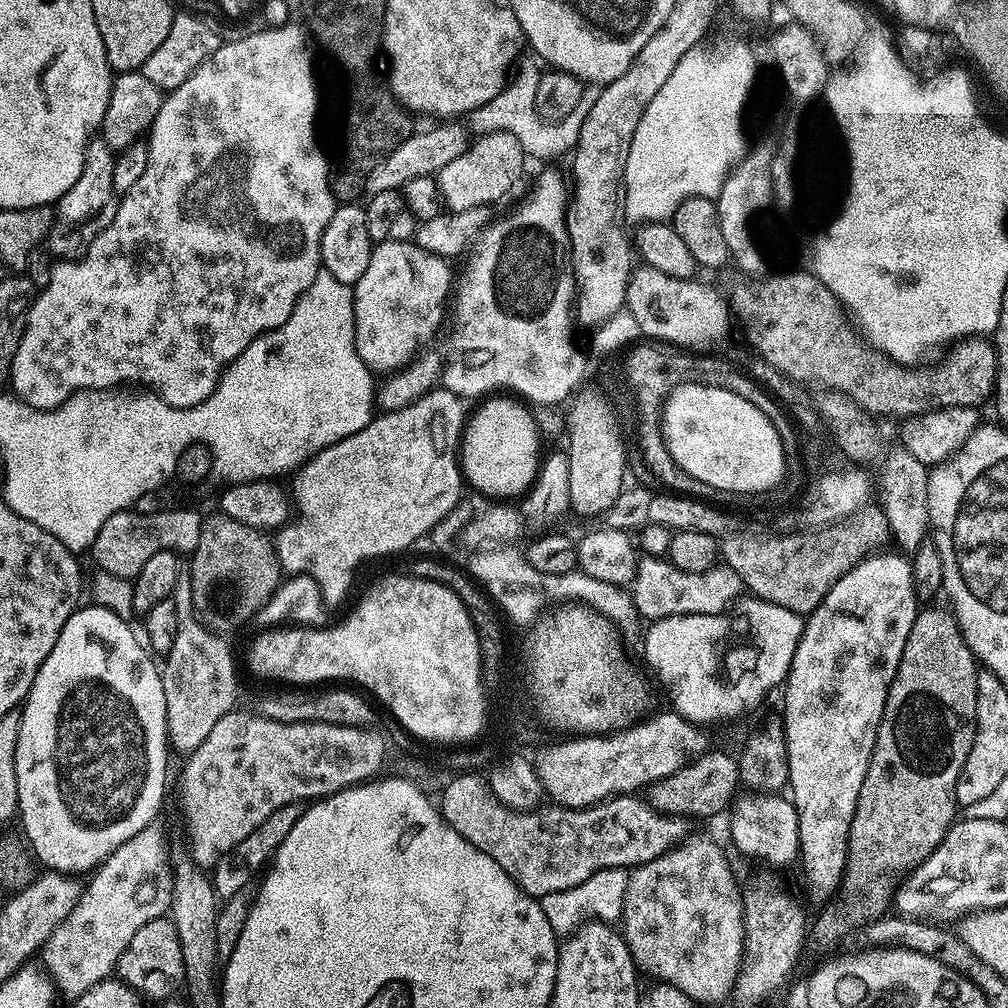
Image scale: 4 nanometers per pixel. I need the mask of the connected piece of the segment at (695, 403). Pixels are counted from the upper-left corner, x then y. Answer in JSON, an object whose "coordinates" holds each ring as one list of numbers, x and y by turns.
{"coordinates":[[681,382,669,391,663,404,660,429,666,446,674,462,678,462,686,474,694,474,698,482,727,492,763,494,782,480,782,442,770,418,745,398,712,384]]}

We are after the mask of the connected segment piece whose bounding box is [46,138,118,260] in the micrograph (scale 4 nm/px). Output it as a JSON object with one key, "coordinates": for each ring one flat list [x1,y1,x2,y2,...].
{"coordinates":[[93,138,88,141,88,148,84,151,82,174,78,174,78,182,74,182,74,186,70,186,70,190,66,190,66,194,61,196,54,205,54,219,46,241,46,249,48,248,49,254,56,256,52,258,75,260,83,256,85,250,94,242,94,238,98,238,98,234,102,234,102,230,106,230,106,226,110,226,110,222,114,222,118,203,118,197,112,188,114,186,115,161,116,156,113,149,108,147,108,143,104,139]]}

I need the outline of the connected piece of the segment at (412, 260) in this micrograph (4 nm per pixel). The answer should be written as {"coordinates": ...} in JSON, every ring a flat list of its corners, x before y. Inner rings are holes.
{"coordinates":[[381,240,373,247,366,274,352,288,356,353,373,373,391,374,408,367,417,359,416,351,439,330,444,320,444,303,449,303,454,288,454,272,452,276,448,264,445,257,430,254,411,240]]}

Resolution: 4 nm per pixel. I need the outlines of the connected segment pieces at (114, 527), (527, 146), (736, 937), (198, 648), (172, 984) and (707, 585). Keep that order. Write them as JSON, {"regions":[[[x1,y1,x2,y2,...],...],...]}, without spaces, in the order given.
{"regions":[[[169,508,152,514,142,514,133,510,125,510,106,518,102,522,102,530,98,530,98,538,94,538,90,555,96,559,96,568,118,579,133,581,138,570,146,566,154,554,174,552,190,554,198,546,201,513,192,508]],[[530,52,521,55,518,60,517,70,519,72,518,76,515,75,498,95,486,105,479,107,478,110,469,113,468,122,471,129,474,132,475,130,478,131,478,134,482,136,495,131,512,133,518,138,525,155,531,159,533,156,536,160,552,162,555,161,552,160,555,156,560,156,563,152,571,153,580,137,579,127,567,128,569,126,567,123,544,120,536,109,538,82,542,71,536,54]],[[695,834,689,835,658,858,654,858,645,864,638,864,635,868,631,869,624,898,623,924,622,935,624,941,630,950,632,961,643,975,645,972,646,975,653,976,653,981,669,984,678,990,682,990,682,994,686,994,700,1006,704,1006,704,1004,720,1004,727,996,731,997,733,995,736,980,740,976,741,965,746,959,744,947,744,897,741,885,739,883,736,885,736,876,732,873,731,866,728,865,727,854,710,837,695,836]],[[182,568,178,572,178,579,175,582,174,590,170,597,175,604,175,609,177,611,177,633,175,634,174,644,171,646,171,650,166,653,164,660,165,664,162,664,161,676,163,678,163,693,166,697,167,706,167,738,169,749,176,755,180,754,182,758,187,758,190,753,193,753,199,746,202,746,202,742,206,740,208,734,213,730,214,725,218,720,225,716,226,713,233,711,235,709,236,698,238,696,238,676,236,674,236,668,234,666,234,658,230,652,230,648,225,640,225,637,218,635,213,632,211,628,206,627,196,616,196,611,193,608,193,587,190,586,190,570]],[[161,918,154,922,146,922,134,938,130,938,130,946,120,955,118,965,119,979,131,988,139,990,149,1001,163,1002,177,995,184,983,184,963,182,950,178,942,178,930,171,919]],[[644,558,636,568,636,579,630,585,632,600,645,621,660,620,664,616,685,616,686,614,724,614,740,592,745,591,742,581,734,570,717,566,702,574,690,574,678,570,664,558]]]}

